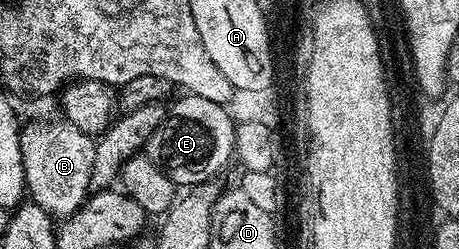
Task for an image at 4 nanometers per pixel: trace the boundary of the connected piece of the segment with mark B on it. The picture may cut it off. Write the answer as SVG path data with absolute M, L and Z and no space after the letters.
M32 122L21 127L21 152L29 199L54 218L73 214L87 201L94 168L95 139L72 122Z

